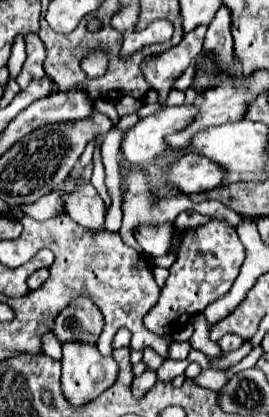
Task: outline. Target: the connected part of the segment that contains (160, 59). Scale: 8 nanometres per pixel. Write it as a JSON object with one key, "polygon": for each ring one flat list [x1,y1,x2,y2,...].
{"polygon":[[205,25,193,29,191,33,183,35,181,43,175,49,147,57,147,65,143,65,143,73,147,73,147,81,151,83,151,87,159,91,161,105,165,105,167,93,173,89,177,77,183,75,191,59,201,51,205,29,207,29]]}

